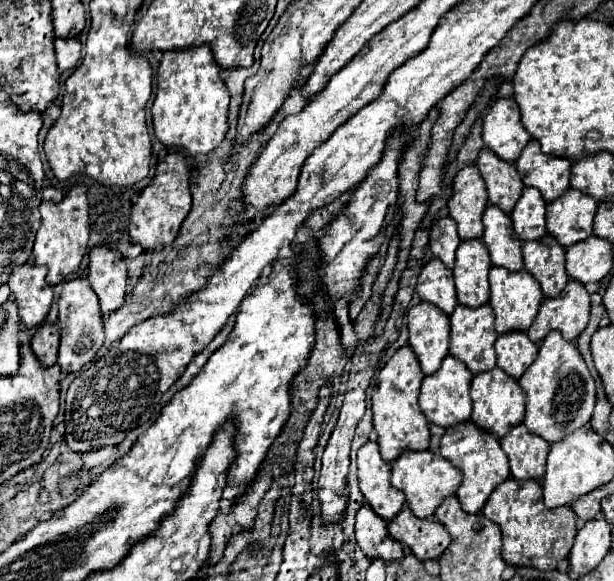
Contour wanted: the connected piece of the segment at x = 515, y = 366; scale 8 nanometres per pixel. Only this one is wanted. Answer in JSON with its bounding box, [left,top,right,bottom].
[495,332,539,380]

